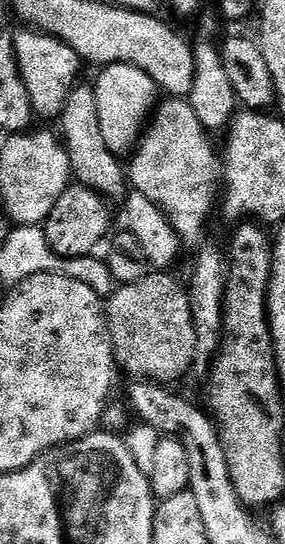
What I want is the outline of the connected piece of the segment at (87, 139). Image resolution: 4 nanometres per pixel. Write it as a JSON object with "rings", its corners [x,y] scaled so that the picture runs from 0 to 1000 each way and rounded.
{"rings":[[[316,153],[263,156],[228,188],[228,202],[207,211],[200,235],[214,244],[214,263],[242,283],[253,325],[382,371],[435,369],[453,357],[453,324],[435,296],[404,287],[382,268],[368,268],[368,252],[354,248],[354,215],[340,210],[340,173]]]}

